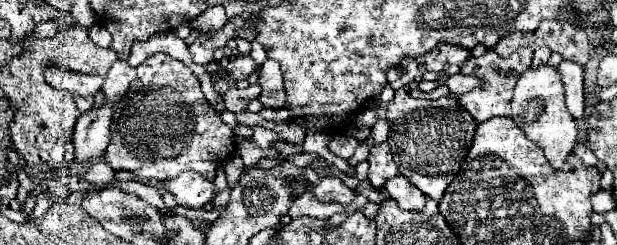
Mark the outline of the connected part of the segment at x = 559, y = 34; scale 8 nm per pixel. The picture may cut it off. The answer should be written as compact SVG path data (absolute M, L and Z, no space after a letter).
M563 19L555 21L543 21L537 31L533 33L513 33L507 37L501 37L495 45L495 51L499 57L511 55L519 47L537 47L547 45L555 53L561 53L563 59L585 65L589 61L589 39L587 33Z

